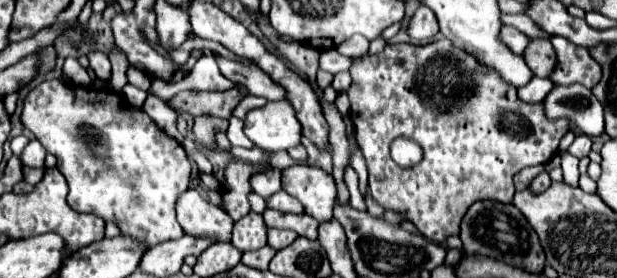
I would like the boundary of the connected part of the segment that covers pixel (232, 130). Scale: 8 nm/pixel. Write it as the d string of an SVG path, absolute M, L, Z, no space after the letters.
M231 118L231 124L229 124L229 140L231 140L233 146L253 148L253 142L249 142L249 138L245 138L241 124L243 124L243 122L239 122L239 118Z

